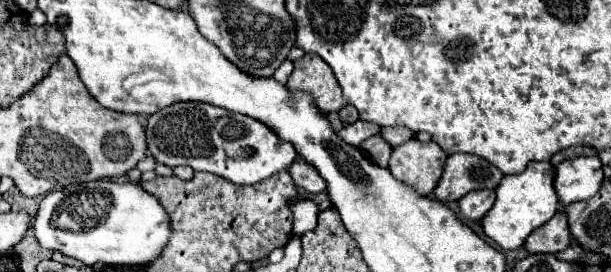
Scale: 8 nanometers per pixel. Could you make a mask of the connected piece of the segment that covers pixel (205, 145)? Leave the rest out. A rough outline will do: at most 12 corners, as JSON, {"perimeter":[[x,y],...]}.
{"perimeter":[[204,103],[148,115],[156,163],[252,185],[296,159],[264,123]]}

